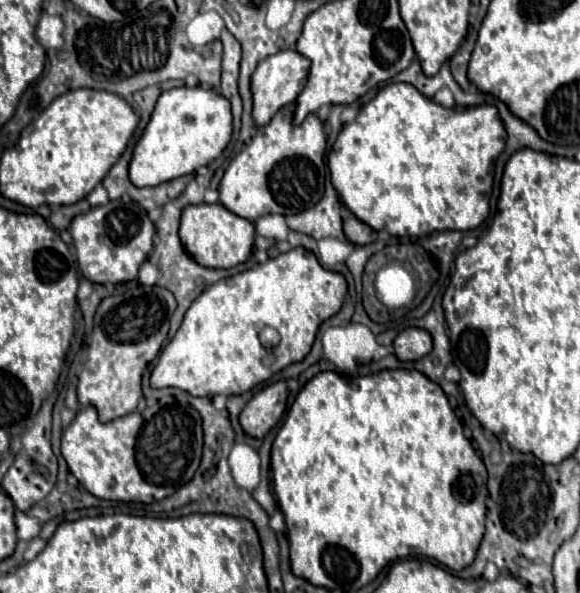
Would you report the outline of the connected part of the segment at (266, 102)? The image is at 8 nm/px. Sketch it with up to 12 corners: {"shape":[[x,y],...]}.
{"shape":[[282,51],[252,75],[252,117],[264,127],[306,83],[304,57]]}

